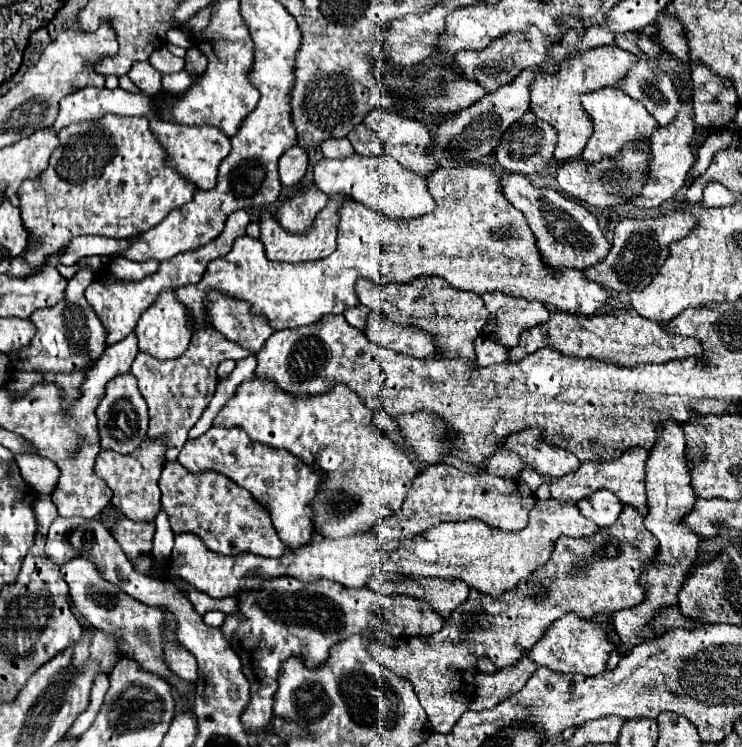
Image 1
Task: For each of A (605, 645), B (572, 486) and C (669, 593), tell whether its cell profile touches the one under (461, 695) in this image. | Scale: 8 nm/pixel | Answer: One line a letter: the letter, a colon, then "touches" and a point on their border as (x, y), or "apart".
A: touches (556, 620)
B: touches (635, 508)
C: touches (643, 569)

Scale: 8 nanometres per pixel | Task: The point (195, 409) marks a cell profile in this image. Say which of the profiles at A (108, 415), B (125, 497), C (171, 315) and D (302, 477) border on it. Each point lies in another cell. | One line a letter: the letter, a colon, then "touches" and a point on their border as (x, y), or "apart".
A: touches (144, 400)
B: touches (166, 444)
C: touches (172, 358)
D: touches (181, 449)

